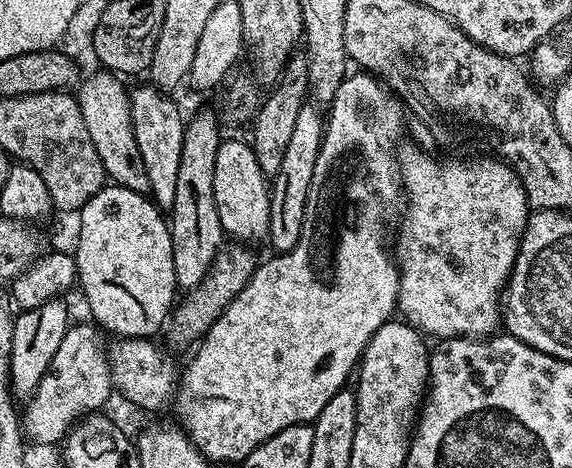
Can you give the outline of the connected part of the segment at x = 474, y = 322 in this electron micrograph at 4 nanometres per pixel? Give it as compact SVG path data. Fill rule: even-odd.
M410 146L409 149L405 153L404 151L400 156L400 188L404 193L404 200L406 196L406 221L402 224L402 253L397 253L396 260L399 270L398 277L398 306L397 311L401 313L404 317L405 323L410 324L414 328L417 328L419 332L425 334L427 337L430 336L438 336L434 338L453 338L455 336L469 336L471 338L485 338L491 334L497 333L500 328L500 321L504 316L504 308L500 301L504 296L504 289L510 279L510 272L514 268L514 263L516 262L516 258L518 257L518 245L522 243L522 235L524 234L524 230L526 229L526 220L531 214L531 206L529 202L526 201L526 191L524 190L524 186L520 182L520 178L517 174L514 173L513 168L510 167L509 164L506 163L505 160L501 158L495 158L493 155L485 154L486 156L482 156L479 160L437 160L437 155L431 154L429 152L424 152L421 149Z

